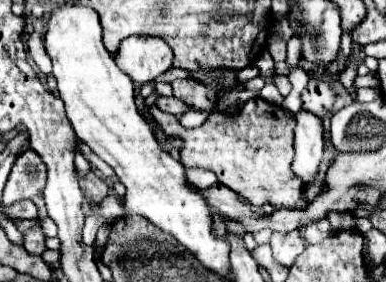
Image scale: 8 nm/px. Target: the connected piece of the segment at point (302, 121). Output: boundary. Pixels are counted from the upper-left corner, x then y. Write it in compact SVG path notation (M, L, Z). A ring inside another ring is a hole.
M301 110L295 120L295 160L291 168L295 176L305 180L305 188L309 188L317 180L323 160L323 124L307 110Z

